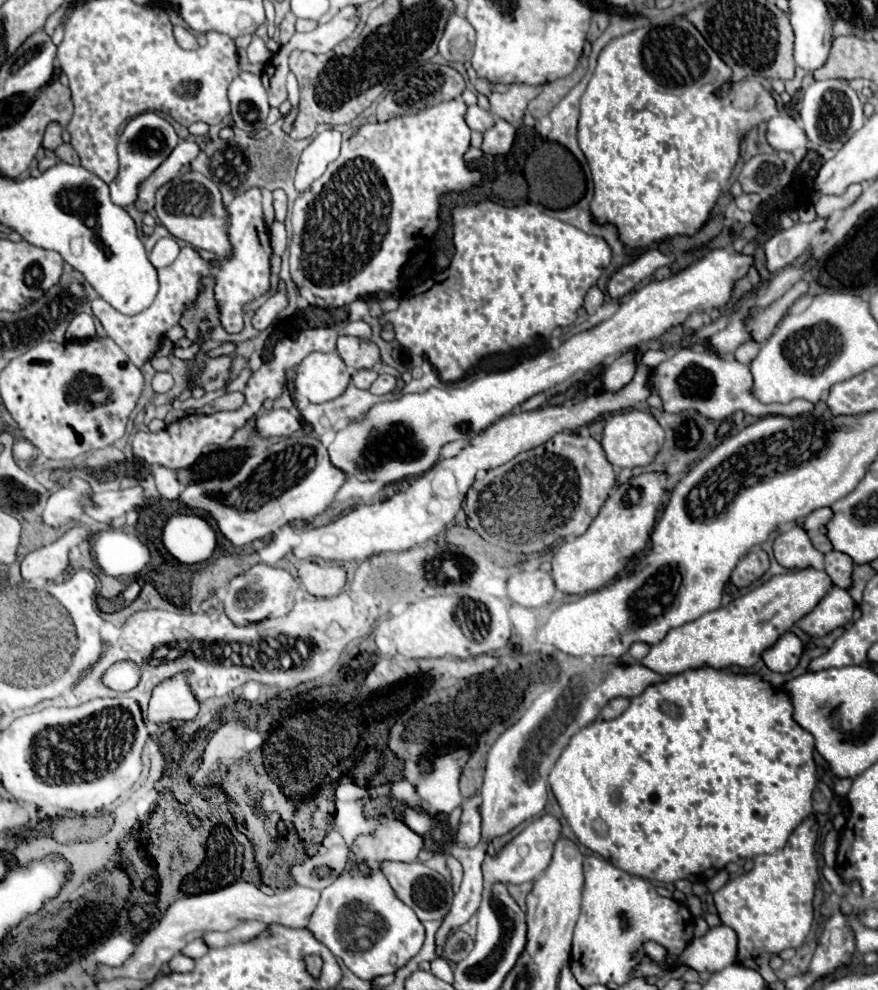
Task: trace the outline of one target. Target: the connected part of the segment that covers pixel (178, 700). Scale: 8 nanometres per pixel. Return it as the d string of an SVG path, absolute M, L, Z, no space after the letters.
M180 671L152 689L144 719L154 725L164 725L174 719L192 721L198 711L200 701L196 699L192 687L188 687L188 671Z

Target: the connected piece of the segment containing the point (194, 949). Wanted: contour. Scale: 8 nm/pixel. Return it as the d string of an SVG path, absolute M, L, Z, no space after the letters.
M194 939L192 943L188 943L188 945L182 949L182 953L188 955L188 957L192 957L192 959L198 959L200 955L206 955L208 951L210 951L210 947L208 947L202 939Z

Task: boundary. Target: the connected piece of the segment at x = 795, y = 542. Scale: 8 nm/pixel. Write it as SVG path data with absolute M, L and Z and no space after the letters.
M794 523L790 531L784 531L774 539L774 557L782 567L788 569L824 567L824 555L812 545L808 531L804 531L800 523Z

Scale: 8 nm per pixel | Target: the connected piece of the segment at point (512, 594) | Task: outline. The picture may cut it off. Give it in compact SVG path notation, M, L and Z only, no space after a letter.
M522 571L508 579L508 597L524 607L546 605L554 593L554 581L546 571Z

